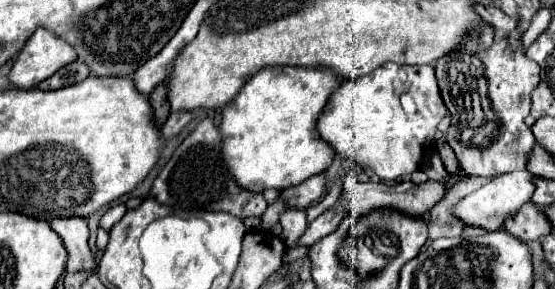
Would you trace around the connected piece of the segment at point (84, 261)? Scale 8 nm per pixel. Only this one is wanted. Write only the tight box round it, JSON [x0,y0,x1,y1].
[51,219,97,273]

